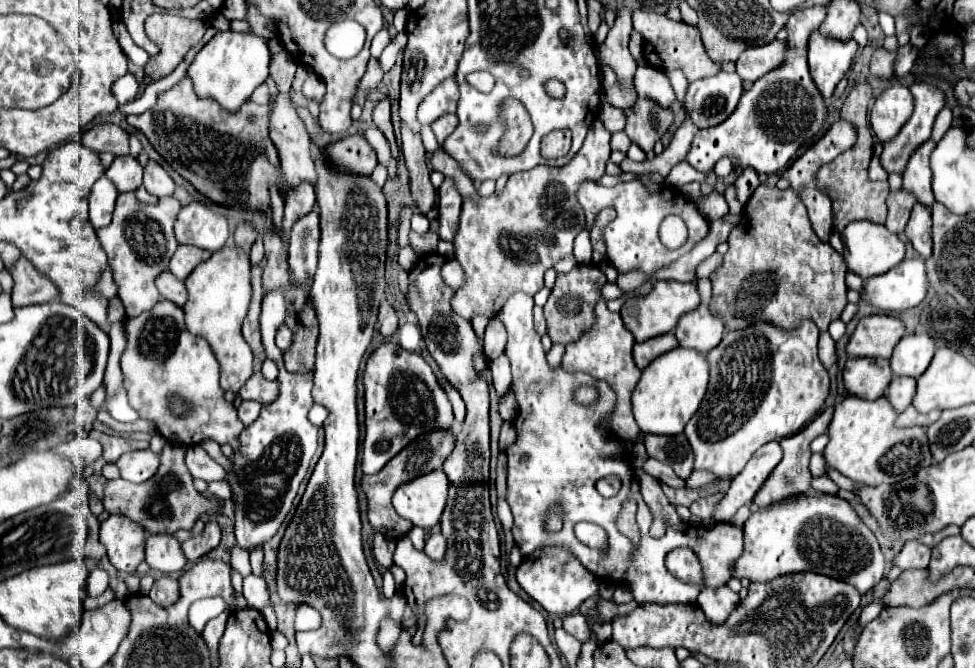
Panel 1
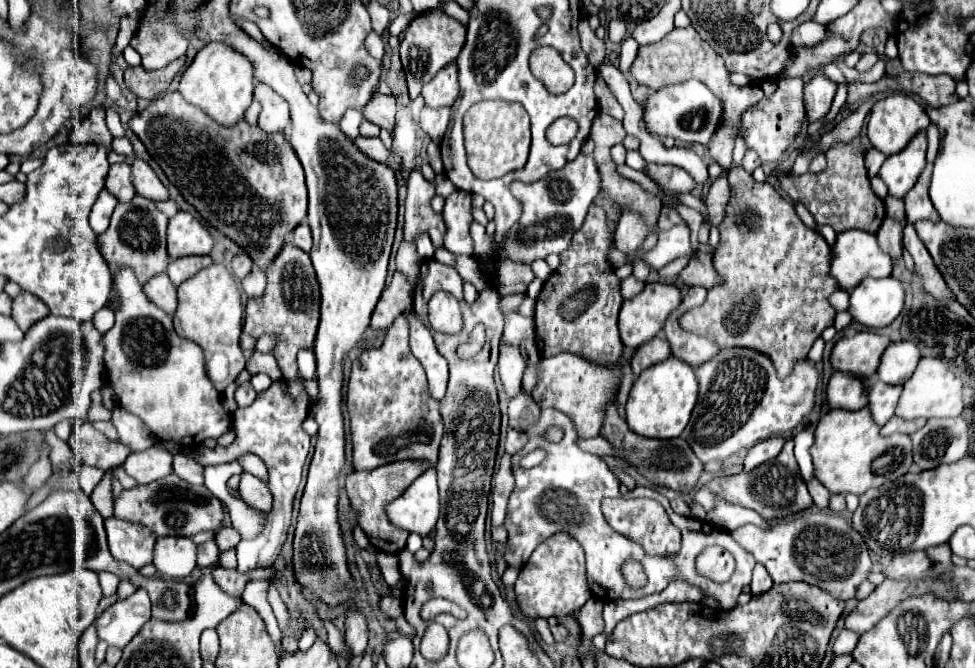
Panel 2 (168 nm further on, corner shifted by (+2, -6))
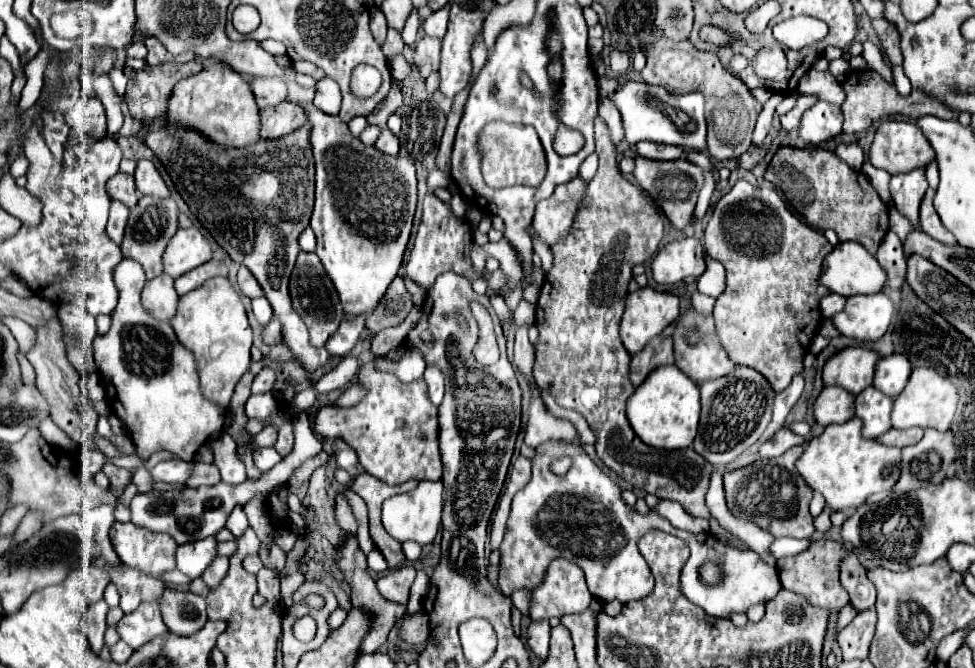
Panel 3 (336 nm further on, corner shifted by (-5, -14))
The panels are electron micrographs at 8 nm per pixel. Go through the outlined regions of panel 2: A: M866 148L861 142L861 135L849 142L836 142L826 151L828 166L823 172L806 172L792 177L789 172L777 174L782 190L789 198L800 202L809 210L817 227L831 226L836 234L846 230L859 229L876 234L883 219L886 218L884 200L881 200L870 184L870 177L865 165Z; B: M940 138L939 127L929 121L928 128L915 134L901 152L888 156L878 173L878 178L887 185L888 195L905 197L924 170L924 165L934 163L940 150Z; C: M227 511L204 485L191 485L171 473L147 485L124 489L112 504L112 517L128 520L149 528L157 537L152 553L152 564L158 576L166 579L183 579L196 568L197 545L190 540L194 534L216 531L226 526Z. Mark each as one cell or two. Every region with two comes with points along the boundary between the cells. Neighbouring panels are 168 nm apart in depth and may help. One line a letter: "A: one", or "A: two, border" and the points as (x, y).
A: one
B: two, border (926, 129), (927, 146), (926, 162)
C: two, border (157, 537), (181, 535), (189, 538)

